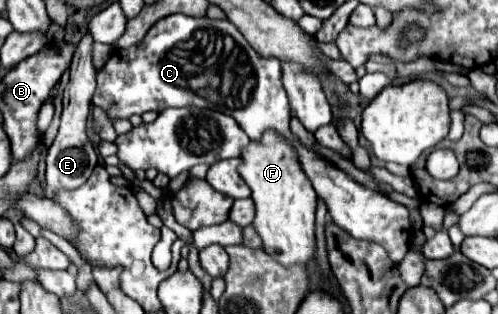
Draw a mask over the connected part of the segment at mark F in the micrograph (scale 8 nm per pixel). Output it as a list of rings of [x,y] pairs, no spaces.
[[[267,130],[259,142],[249,142],[241,150],[239,174],[251,188],[255,202],[255,228],[263,238],[263,250],[275,256],[279,264],[307,264],[315,254],[315,206],[317,194],[305,176],[293,144],[279,132]]]

